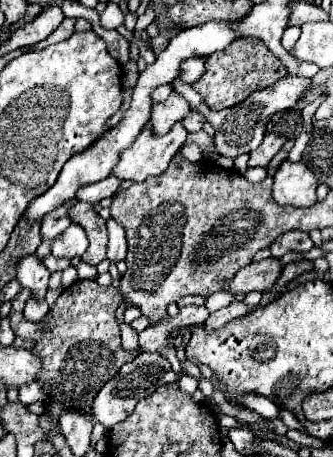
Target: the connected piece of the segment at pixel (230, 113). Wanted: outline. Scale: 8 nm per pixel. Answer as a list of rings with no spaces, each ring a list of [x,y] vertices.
[[[284,76],[280,78],[274,86],[268,86],[264,90],[258,90],[254,94],[250,94],[244,102],[232,106],[232,108],[226,108],[226,110],[220,110],[220,112],[214,112],[210,108],[206,108],[202,104],[202,100],[198,98],[198,92],[194,92],[190,88],[190,84],[186,84],[184,80],[174,80],[172,82],[172,88],[176,92],[182,92],[192,110],[196,110],[198,114],[202,114],[214,128],[216,128],[216,136],[214,136],[214,142],[216,142],[216,150],[220,156],[228,156],[228,158],[236,158],[240,154],[248,154],[252,150],[256,150],[264,138],[264,132],[266,132],[266,124],[270,122],[270,118],[280,112],[280,110],[286,110],[286,108],[292,108],[300,98],[302,94],[310,88],[310,78],[294,78],[294,76]]]

